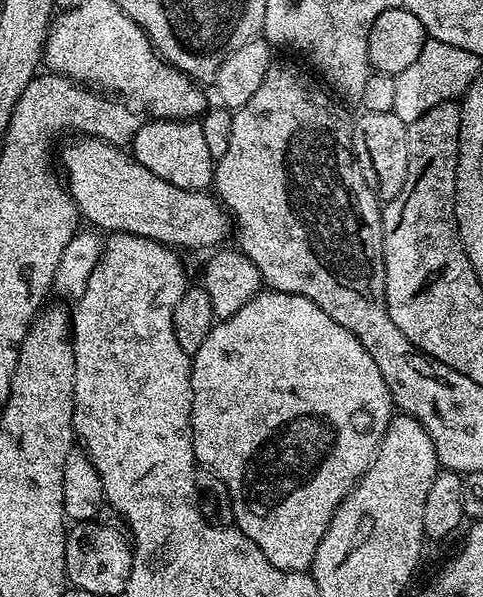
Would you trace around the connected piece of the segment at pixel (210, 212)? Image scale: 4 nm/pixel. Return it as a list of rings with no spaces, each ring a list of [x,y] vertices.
[[[79,137],[76,140],[63,151],[63,167],[67,170],[65,186],[86,222],[88,219],[96,223],[91,224],[96,228],[104,227],[107,233],[140,235],[172,249],[215,249],[227,234],[232,234],[232,216],[210,190],[190,191],[169,185],[157,173],[149,173],[130,150],[115,147],[103,139]]]

